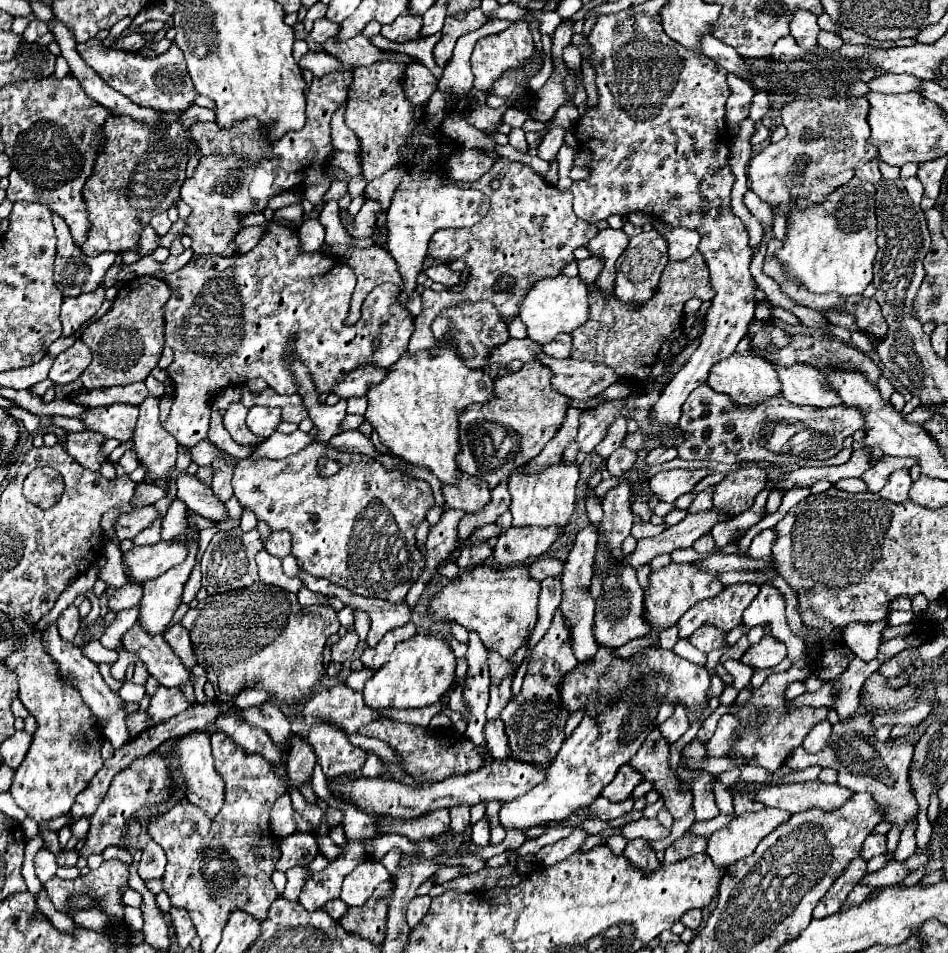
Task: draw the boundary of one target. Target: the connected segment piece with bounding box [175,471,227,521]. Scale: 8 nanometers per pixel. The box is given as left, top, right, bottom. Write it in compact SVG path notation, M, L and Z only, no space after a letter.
M181 471L175 477L175 485L177 485L177 497L189 509L195 509L195 513L199 513L201 517L207 517L211 521L225 521L227 519L225 505L219 503L219 499L213 497L211 487L203 485L195 475Z

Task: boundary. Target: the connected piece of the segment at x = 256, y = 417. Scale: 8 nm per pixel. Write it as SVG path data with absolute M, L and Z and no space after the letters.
M255 405L249 409L249 415L247 415L247 427L255 435L265 439L275 431L279 421L281 421L281 413L279 413L279 409L273 409L273 407Z

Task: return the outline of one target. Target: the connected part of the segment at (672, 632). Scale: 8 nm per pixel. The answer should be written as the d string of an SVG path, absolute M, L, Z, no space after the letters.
M677 627L665 629L665 631L661 631L661 635L659 635L659 643L661 643L663 649L673 649L675 643L677 643L677 639L679 639L679 631L677 631Z

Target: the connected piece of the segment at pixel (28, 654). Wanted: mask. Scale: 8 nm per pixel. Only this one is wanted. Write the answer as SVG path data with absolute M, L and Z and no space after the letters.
M25 617L11 619L11 625L15 631L15 639L23 647L15 647L3 659L3 665L17 675L19 699L39 723L29 751L15 771L11 795L29 819L41 823L69 813L77 793L83 791L93 775L103 767L99 751L105 739L95 727L91 709L83 705L79 689L59 675L55 659L47 653L43 631L37 625L27 623Z

